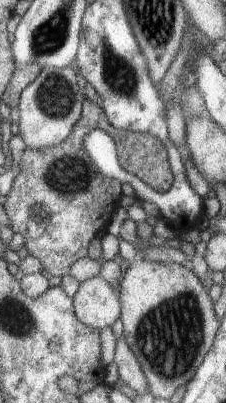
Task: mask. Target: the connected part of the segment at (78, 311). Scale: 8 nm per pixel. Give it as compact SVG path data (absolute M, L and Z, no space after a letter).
M94 276L79 282L73 295L73 312L80 323L99 330L119 319L119 298L109 283Z

